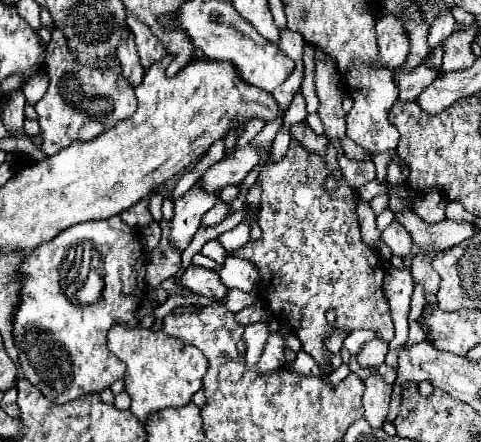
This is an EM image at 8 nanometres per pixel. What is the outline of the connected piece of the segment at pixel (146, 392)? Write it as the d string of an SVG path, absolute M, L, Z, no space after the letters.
M116 325L108 333L108 349L126 365L124 391L132 399L130 411L142 423L146 423L146 419L156 411L184 407L202 387L202 375L206 373L206 357L202 351L194 349L194 345L186 345L184 341L176 341L164 331L154 333L150 329L128 329L124 325Z

